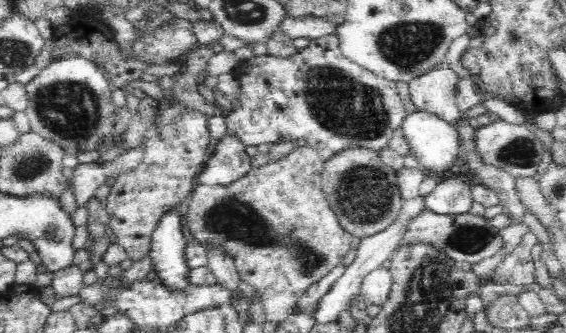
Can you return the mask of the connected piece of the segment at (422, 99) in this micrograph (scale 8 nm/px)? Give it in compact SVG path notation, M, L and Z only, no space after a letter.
M443 65L425 75L420 75L408 81L410 100L417 111L426 111L444 119L458 133L460 149L458 157L467 163L467 152L461 138L461 119L465 116L456 104L457 83L460 75L451 67Z

